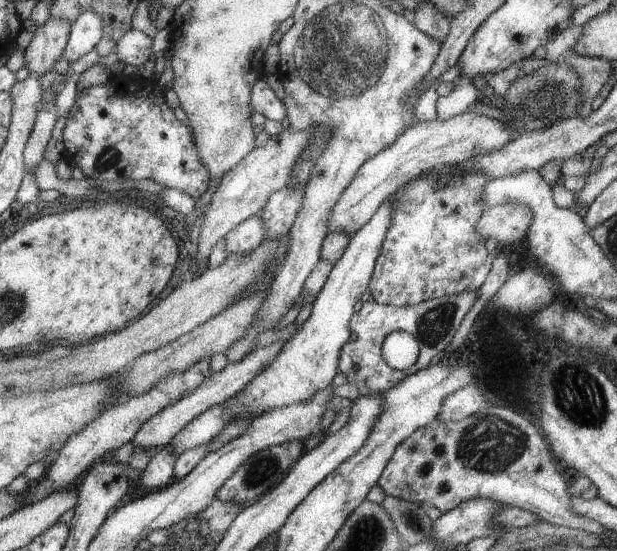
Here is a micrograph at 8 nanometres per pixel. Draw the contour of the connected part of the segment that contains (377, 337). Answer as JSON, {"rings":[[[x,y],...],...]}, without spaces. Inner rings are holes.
{"rings":[[[469,291],[458,295],[447,295],[432,298],[415,306],[387,306],[384,304],[366,302],[349,321],[351,333],[349,341],[343,345],[339,355],[338,371],[344,373],[348,383],[356,384],[360,396],[389,392],[399,383],[404,382],[409,375],[425,369],[431,359],[441,353],[449,341],[453,339],[455,331],[459,329],[463,317],[475,303],[477,291]],[[402,330],[413,335],[420,343],[420,353],[417,362],[407,370],[392,369],[382,357],[384,340],[395,331]]]}

